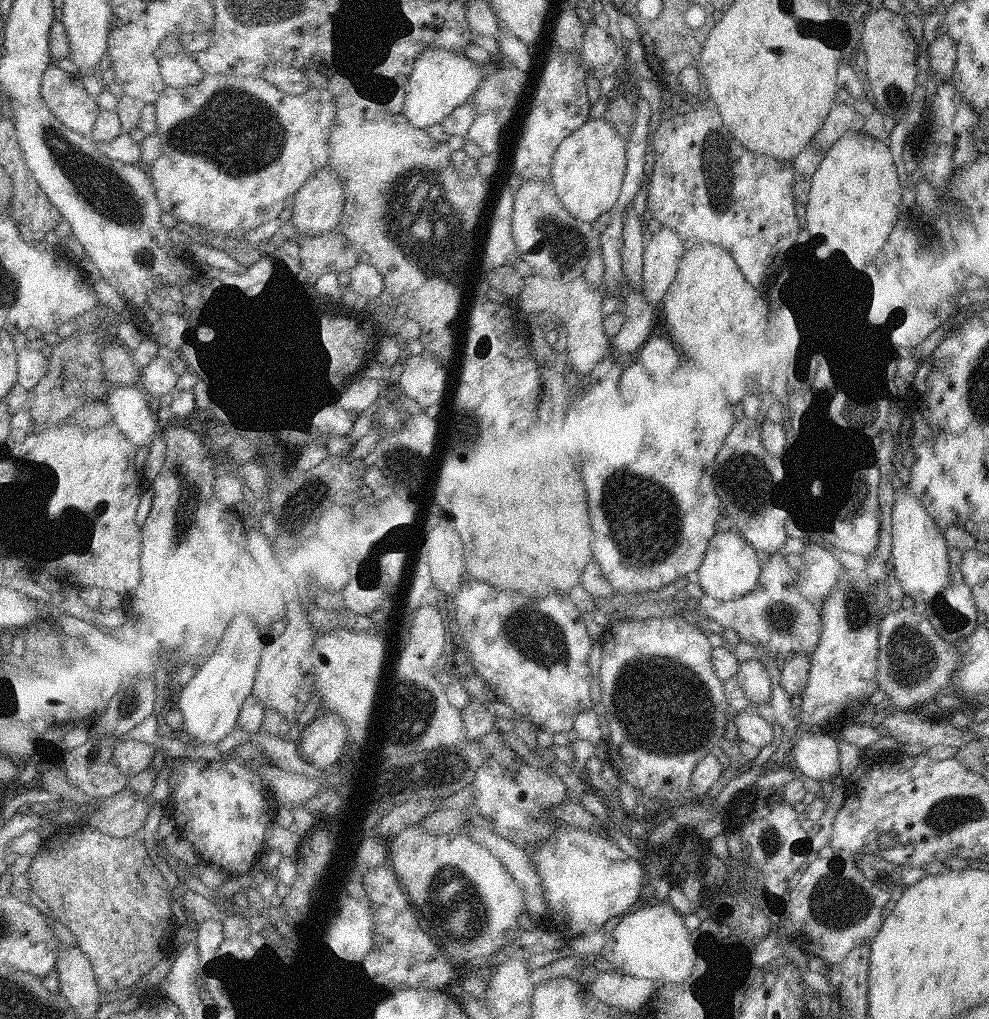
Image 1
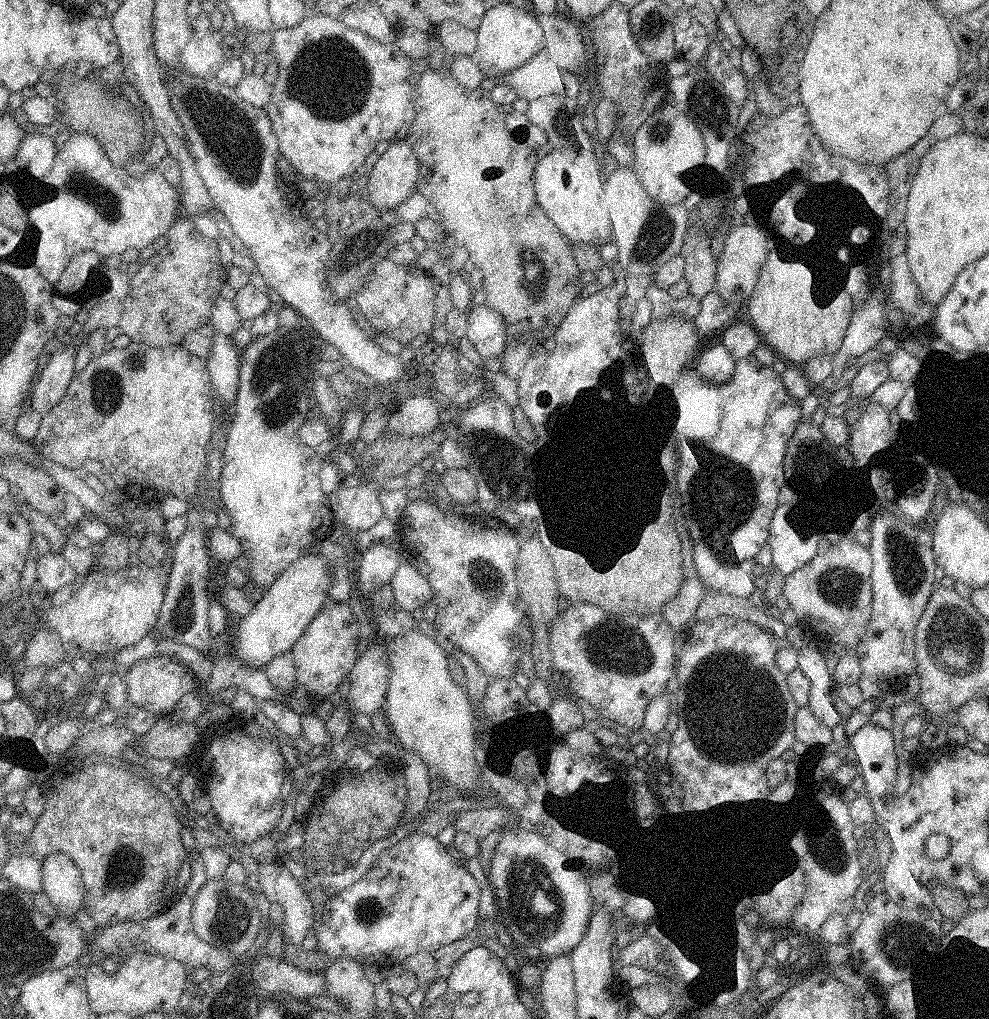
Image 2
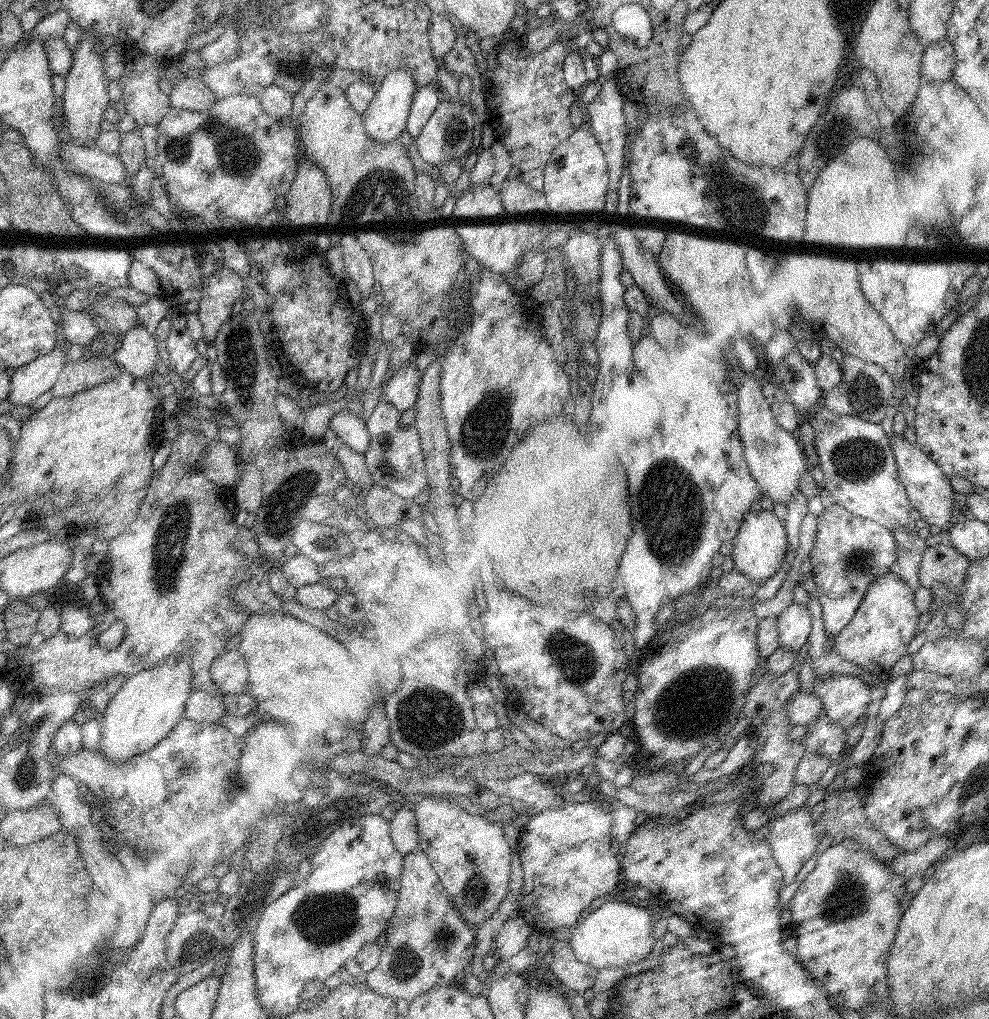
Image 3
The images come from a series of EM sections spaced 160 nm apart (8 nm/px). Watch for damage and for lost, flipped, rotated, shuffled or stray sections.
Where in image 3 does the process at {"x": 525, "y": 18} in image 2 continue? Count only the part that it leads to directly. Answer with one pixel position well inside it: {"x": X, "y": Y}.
{"x": 386, "y": 116}

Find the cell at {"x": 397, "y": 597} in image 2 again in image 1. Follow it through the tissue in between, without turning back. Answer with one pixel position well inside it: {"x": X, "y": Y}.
{"x": 361, "y": 596}

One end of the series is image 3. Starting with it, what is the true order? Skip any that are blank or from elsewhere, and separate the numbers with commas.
3, 1, 2

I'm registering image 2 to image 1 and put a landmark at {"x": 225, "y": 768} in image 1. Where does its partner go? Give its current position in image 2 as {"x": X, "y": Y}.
{"x": 252, "y": 719}

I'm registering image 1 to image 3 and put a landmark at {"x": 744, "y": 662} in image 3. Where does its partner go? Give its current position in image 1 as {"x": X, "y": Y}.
{"x": 706, "y": 681}

